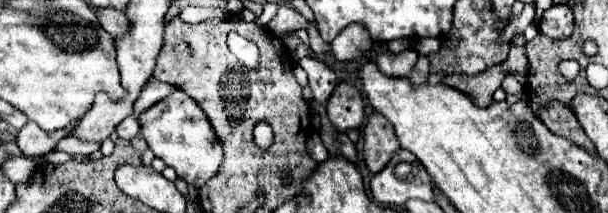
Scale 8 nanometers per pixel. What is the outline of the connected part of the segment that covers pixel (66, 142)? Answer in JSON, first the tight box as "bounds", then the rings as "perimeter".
{"bounds":[54,137,101,155],"perimeter":[[[64,137],[58,142],[54,151],[63,151],[73,155],[89,155],[98,151],[100,146],[101,143],[79,141],[75,137]]]}

